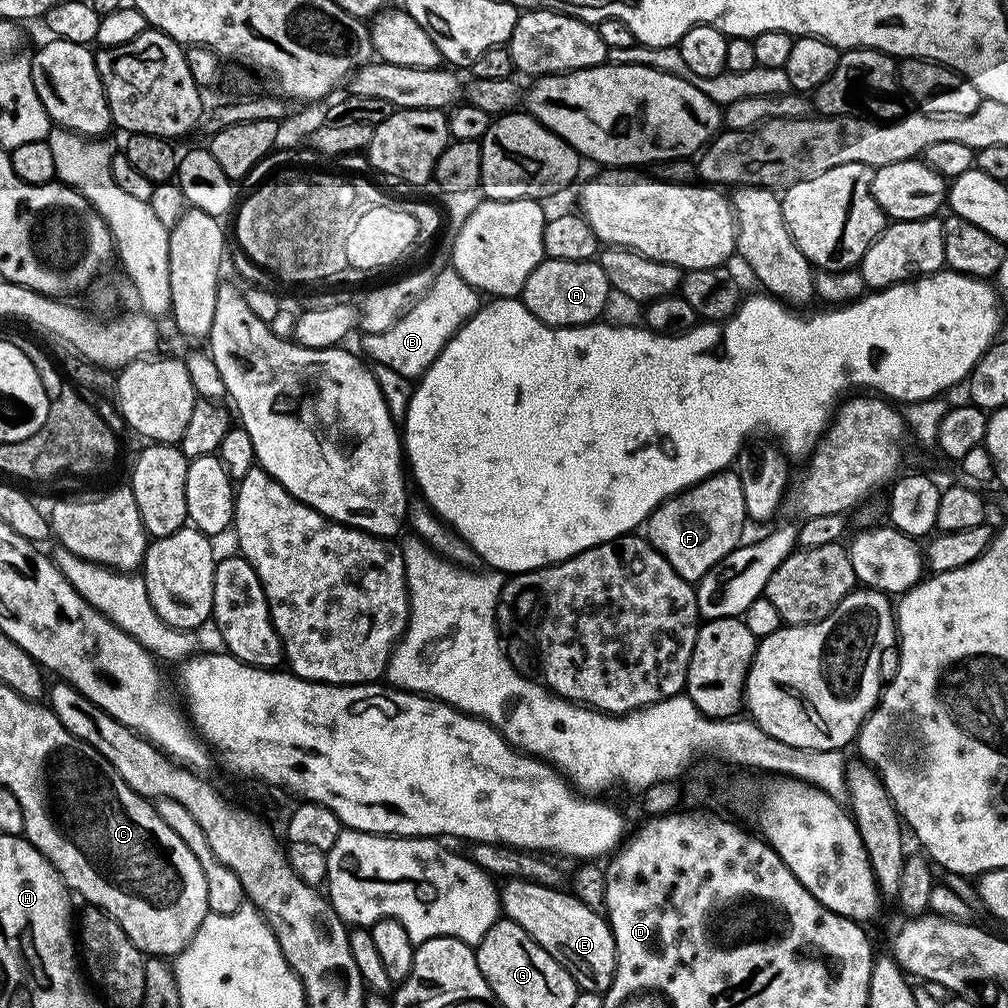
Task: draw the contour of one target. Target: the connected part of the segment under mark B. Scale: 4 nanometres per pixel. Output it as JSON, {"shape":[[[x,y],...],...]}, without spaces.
{"shape":[[[451,266],[442,267],[437,271],[430,290],[412,307],[390,330],[382,330],[382,334],[367,334],[364,339],[363,355],[373,365],[381,364],[396,370],[398,374],[409,378],[419,378],[431,366],[434,358],[442,354],[446,342],[456,335],[456,331],[465,324],[477,308],[481,307],[482,296],[476,289],[471,288]]]}

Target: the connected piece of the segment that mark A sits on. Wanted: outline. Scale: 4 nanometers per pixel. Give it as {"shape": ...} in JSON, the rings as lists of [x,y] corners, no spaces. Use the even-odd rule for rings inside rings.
{"shape":[[[546,258],[531,272],[520,295],[527,309],[543,324],[553,328],[579,327],[597,321],[609,298],[612,287],[599,261],[567,262]]]}

